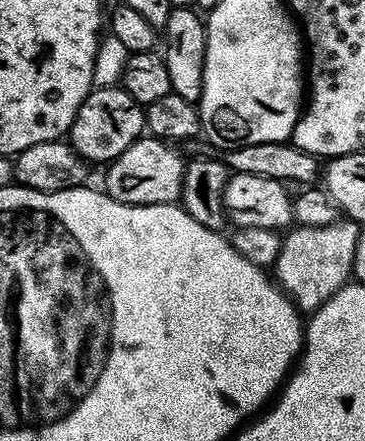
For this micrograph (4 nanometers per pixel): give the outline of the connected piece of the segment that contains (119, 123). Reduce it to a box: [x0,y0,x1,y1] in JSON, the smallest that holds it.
[67,88,145,166]

